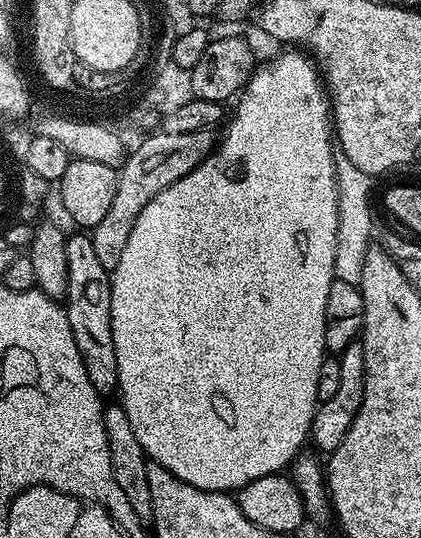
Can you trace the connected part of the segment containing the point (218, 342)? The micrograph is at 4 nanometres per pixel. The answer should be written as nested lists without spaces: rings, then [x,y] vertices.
[[[297,50],[293,56],[286,56],[283,52],[275,60],[260,63],[254,69],[234,104],[235,113],[231,121],[230,116],[226,121],[223,141],[220,144],[218,141],[211,155],[206,156],[192,172],[185,174],[185,178],[161,190],[161,194],[157,194],[149,206],[141,210],[133,222],[133,230],[129,230],[129,242],[125,242],[121,262],[117,262],[111,277],[111,329],[119,375],[117,395],[125,414],[129,414],[129,426],[133,426],[137,442],[141,442],[150,459],[165,466],[165,470],[172,472],[181,482],[210,492],[228,494],[249,482],[257,482],[257,478],[282,473],[286,469],[283,467],[287,463],[288,467],[304,451],[303,443],[308,443],[313,414],[321,403],[317,394],[317,378],[328,355],[325,346],[325,302],[329,298],[329,286],[336,279],[334,258],[338,252],[339,220],[333,109],[320,69],[302,51]]]

